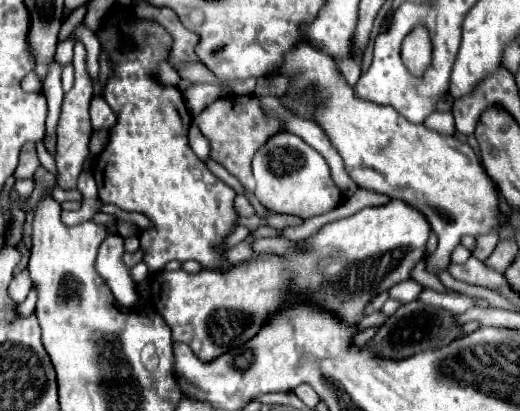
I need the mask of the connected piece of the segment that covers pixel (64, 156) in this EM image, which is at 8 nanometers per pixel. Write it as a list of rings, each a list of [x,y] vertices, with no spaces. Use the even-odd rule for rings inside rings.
[[[80,40],[74,42],[74,86],[72,90],[64,96],[64,104],[62,104],[62,114],[60,114],[60,122],[58,122],[57,147],[55,162],[57,166],[58,176],[56,177],[56,185],[64,190],[74,190],[76,188],[76,180],[78,174],[84,168],[84,162],[90,156],[88,150],[88,142],[90,142],[90,116],[88,116],[88,104],[92,100],[92,82],[86,74],[86,50],[84,44]]]

